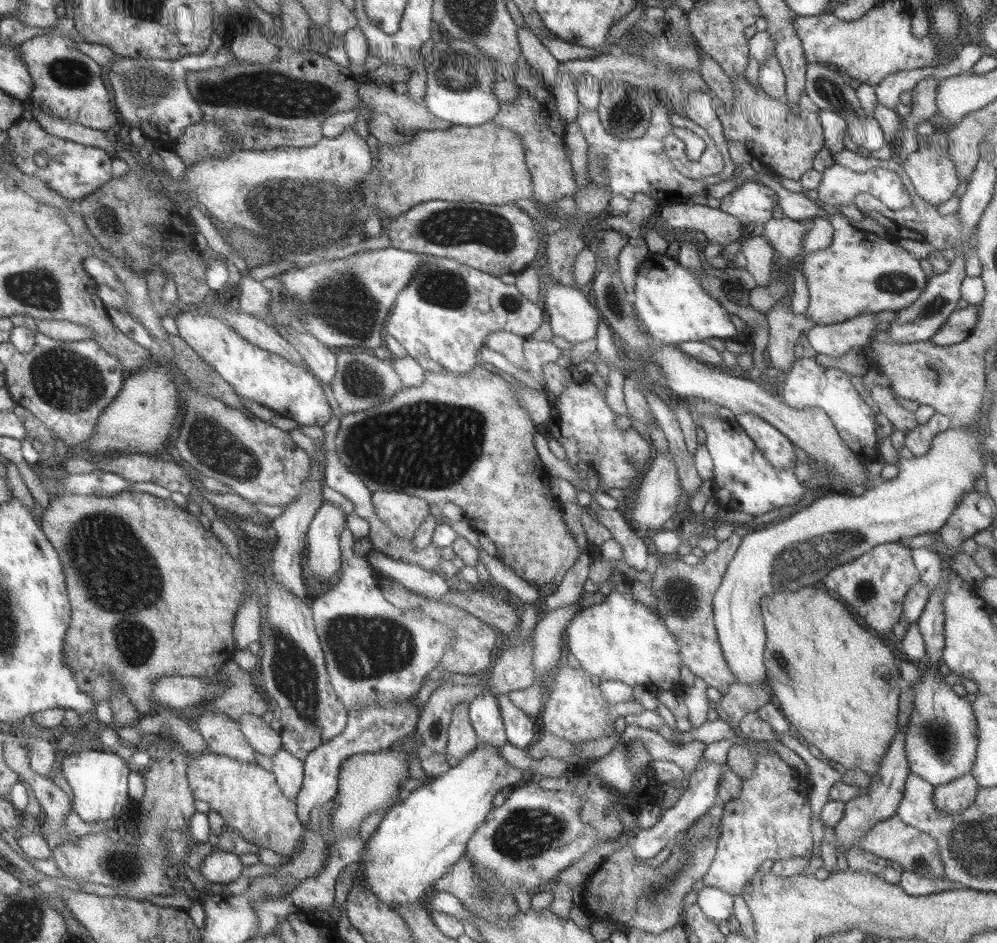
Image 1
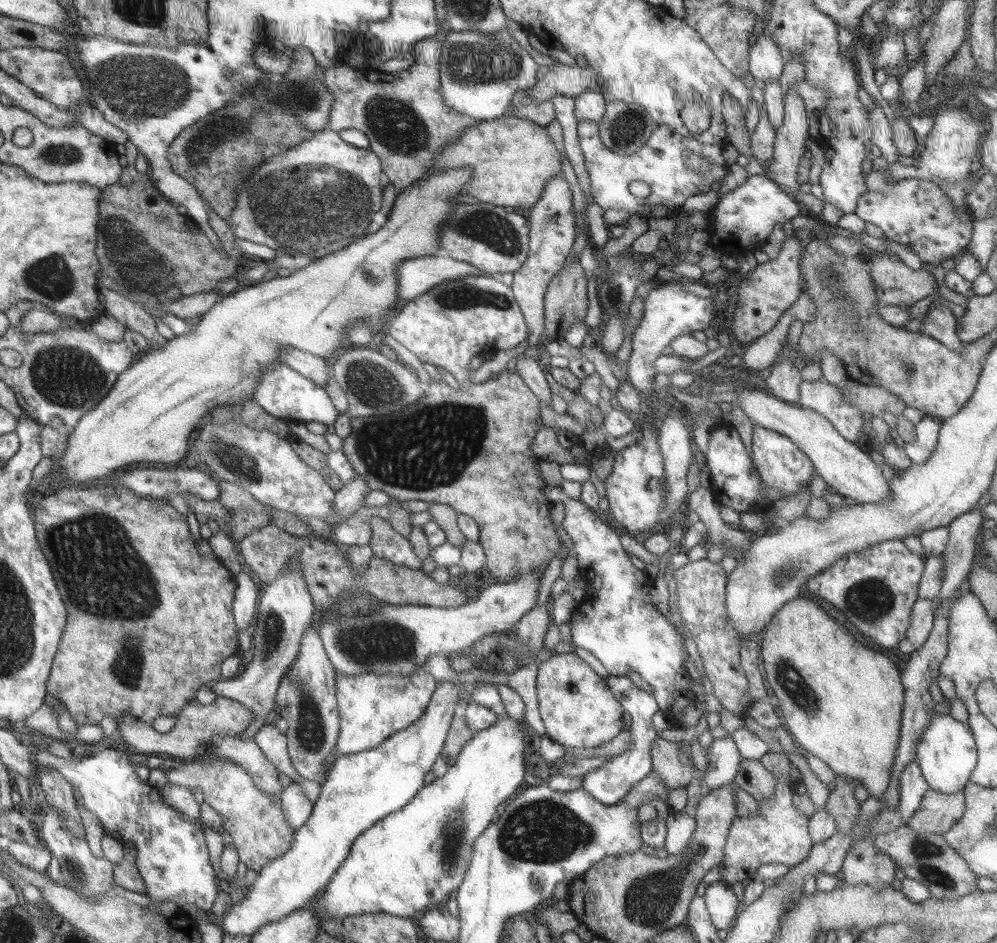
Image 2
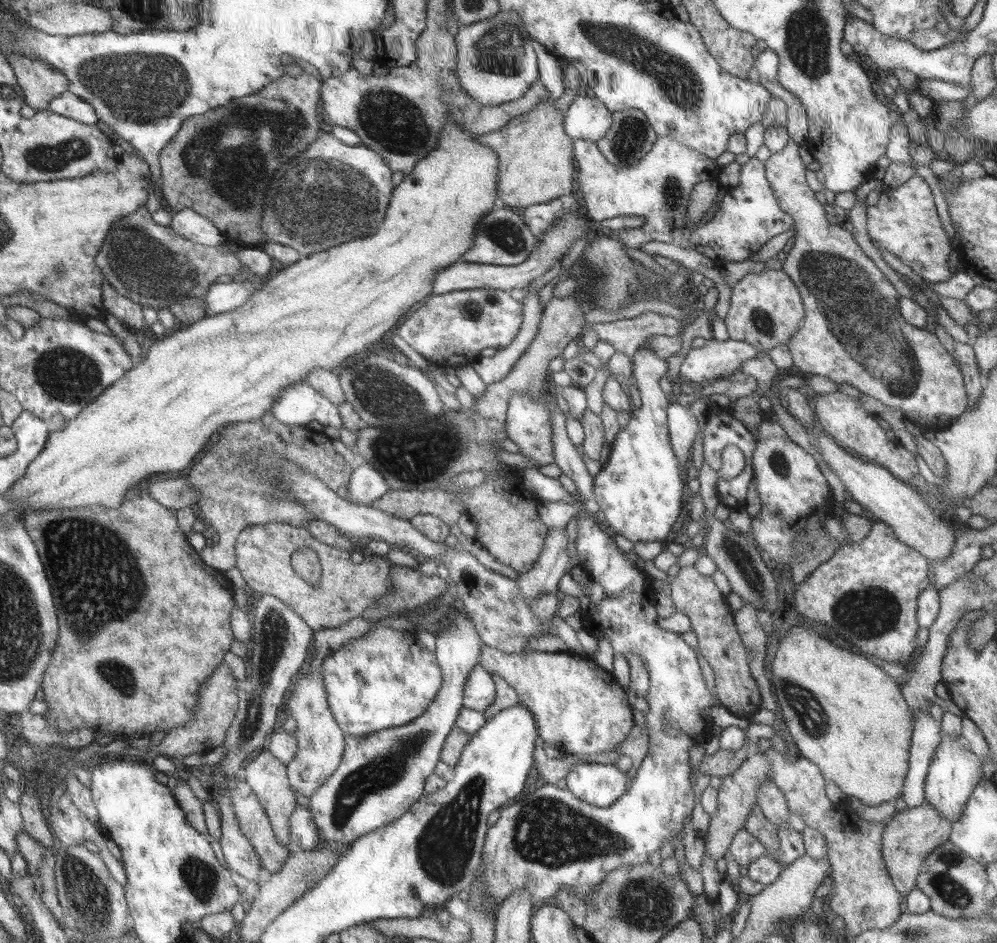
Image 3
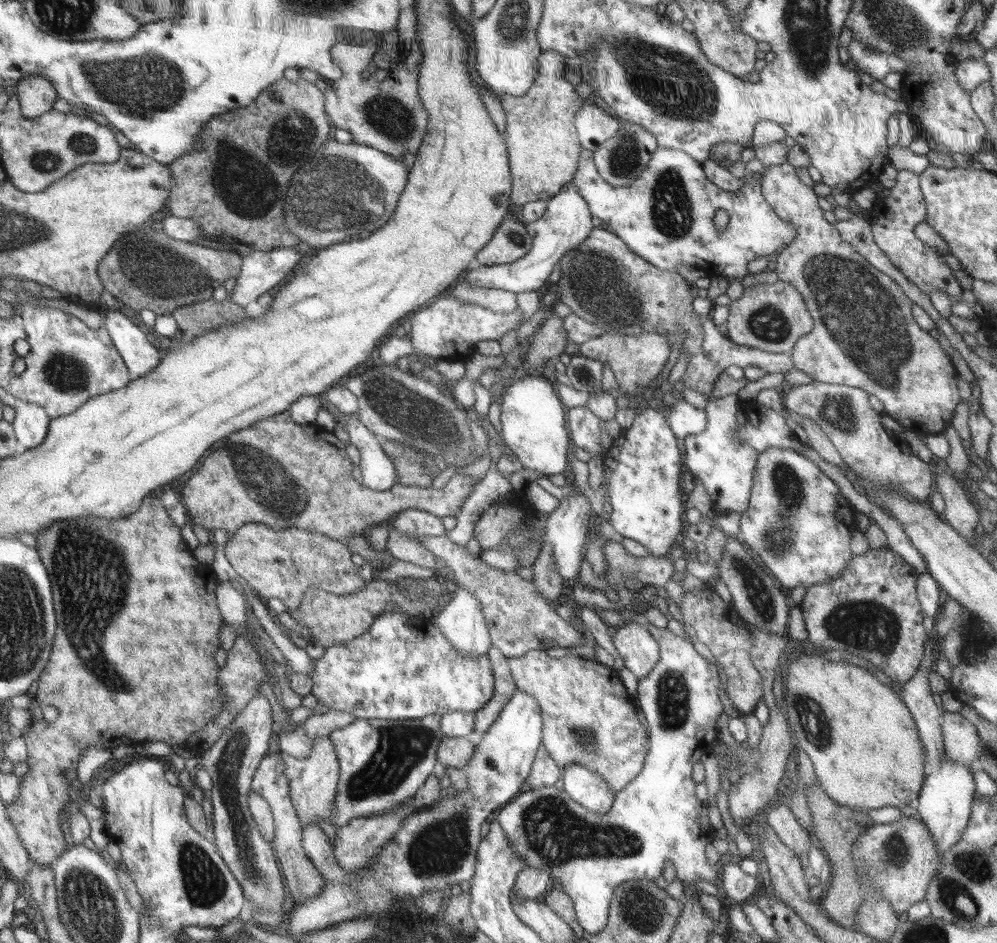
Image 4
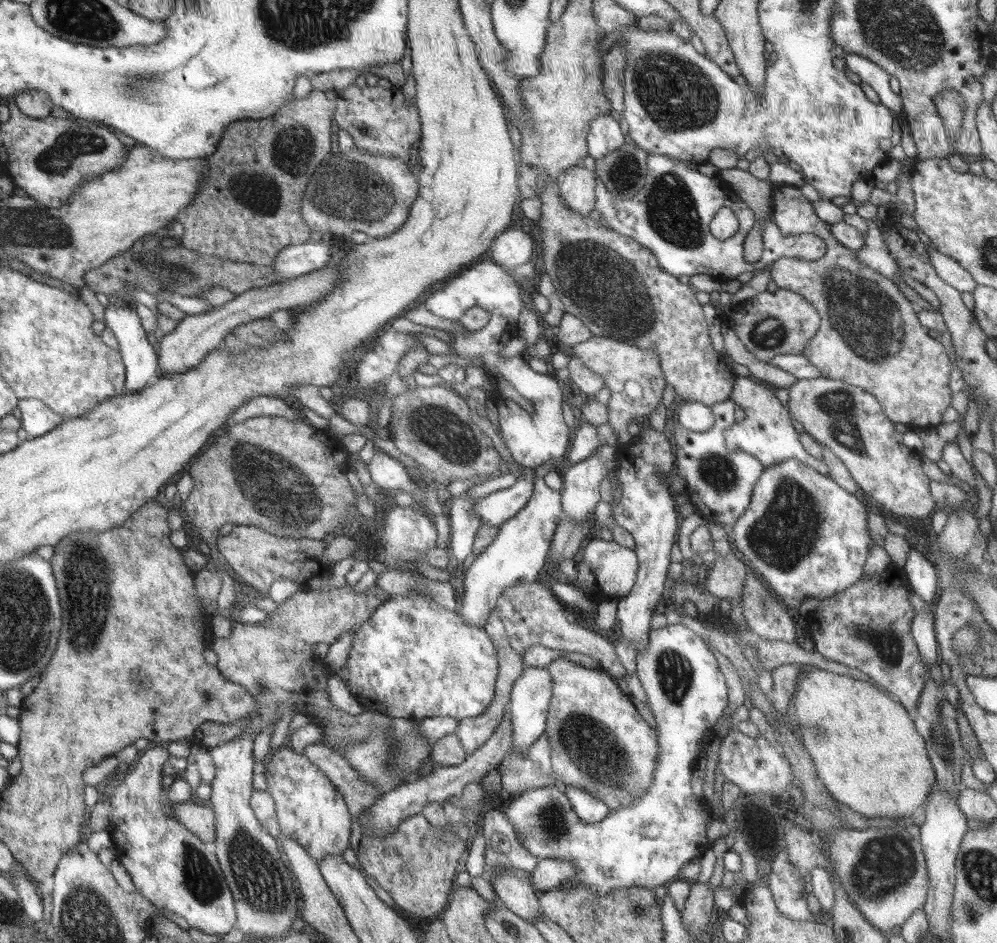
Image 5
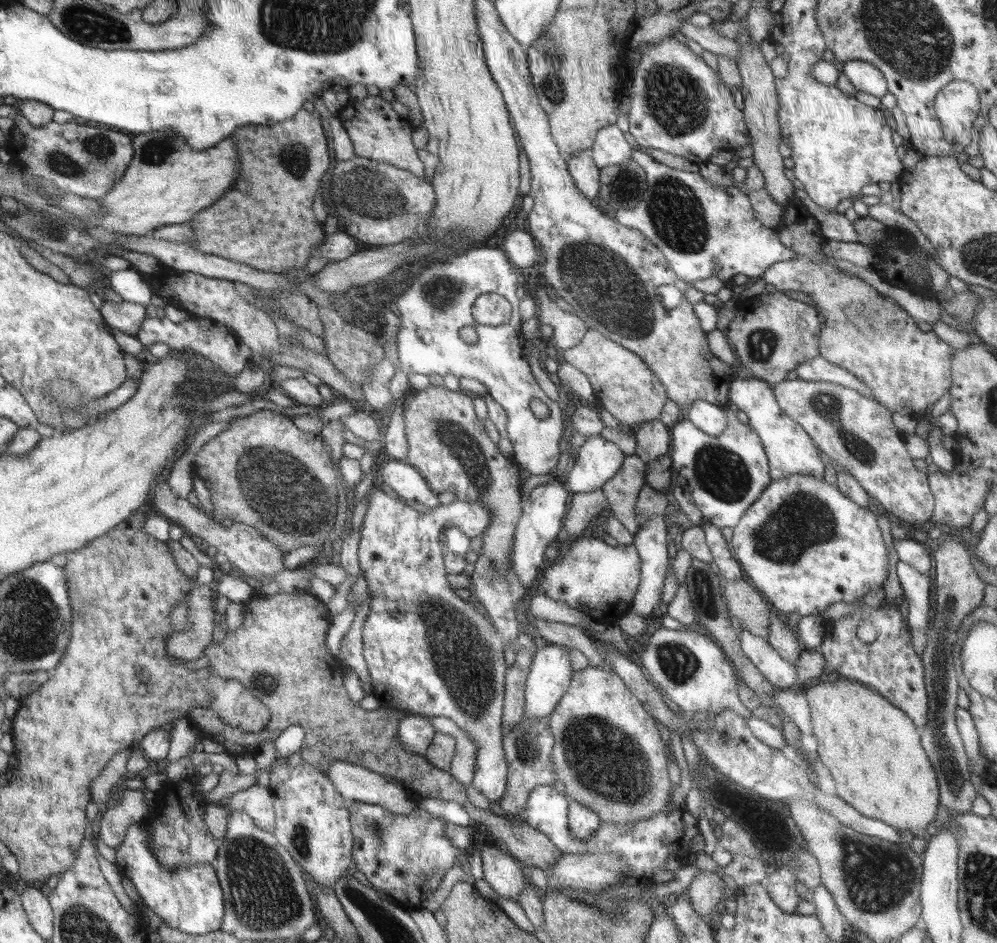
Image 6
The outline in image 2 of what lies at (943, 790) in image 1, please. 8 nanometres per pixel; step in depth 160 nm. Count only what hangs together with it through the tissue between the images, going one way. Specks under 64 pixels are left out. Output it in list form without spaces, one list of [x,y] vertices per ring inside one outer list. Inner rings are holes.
[[[936,790],[929,791],[922,797],[920,806],[906,823],[917,834],[945,834],[952,825],[963,819],[966,810],[966,791],[944,794]]]

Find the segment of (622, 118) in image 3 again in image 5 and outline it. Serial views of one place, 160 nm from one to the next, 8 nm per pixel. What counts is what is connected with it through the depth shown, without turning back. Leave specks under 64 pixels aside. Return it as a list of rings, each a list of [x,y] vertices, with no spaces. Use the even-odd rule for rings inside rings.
[[[625,143],[615,152],[595,160],[595,174],[614,198],[632,198],[644,186],[648,172],[648,153],[634,144]]]

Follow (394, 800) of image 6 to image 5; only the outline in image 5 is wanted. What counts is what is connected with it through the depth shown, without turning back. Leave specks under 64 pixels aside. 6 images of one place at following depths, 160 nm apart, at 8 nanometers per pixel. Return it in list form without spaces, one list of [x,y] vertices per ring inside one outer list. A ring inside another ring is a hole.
[[[313,743],[306,746],[304,752],[302,753],[306,760],[314,762],[320,770],[326,772],[326,775],[330,777],[332,781],[336,784],[339,791],[343,793],[345,797],[346,807],[352,816],[352,824],[350,824],[350,847],[353,848],[355,854],[359,851],[360,840],[363,835],[360,820],[358,820],[358,815],[366,811],[369,806],[372,806],[379,798],[382,796],[377,795],[377,788],[372,781],[369,781],[364,775],[361,775],[358,771],[354,770],[352,766],[344,758],[343,754],[334,749],[328,748],[322,743]]]

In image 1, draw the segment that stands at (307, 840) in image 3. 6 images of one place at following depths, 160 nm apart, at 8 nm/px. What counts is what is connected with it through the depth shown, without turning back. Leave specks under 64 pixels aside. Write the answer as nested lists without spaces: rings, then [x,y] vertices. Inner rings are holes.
[[[281,748],[272,756],[272,771],[284,795],[297,799],[304,780],[302,761],[294,759],[285,748]]]

